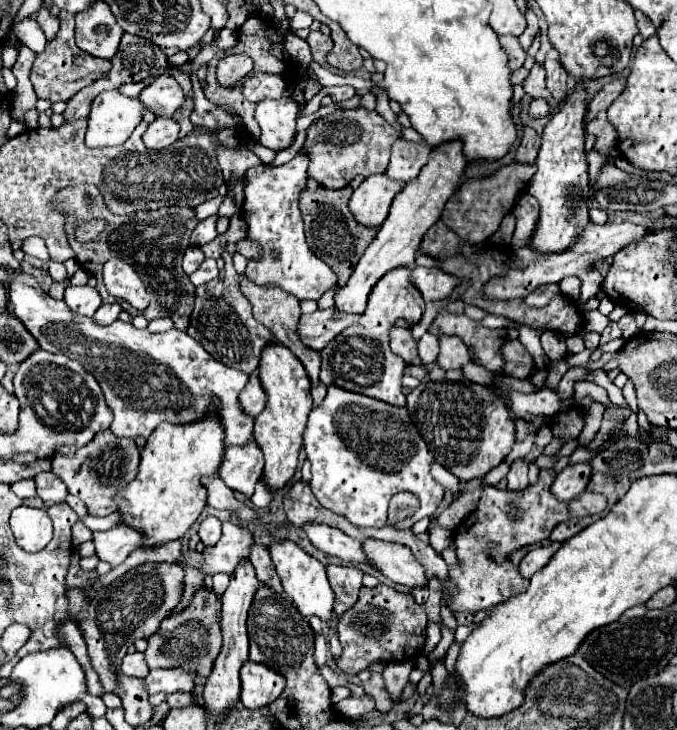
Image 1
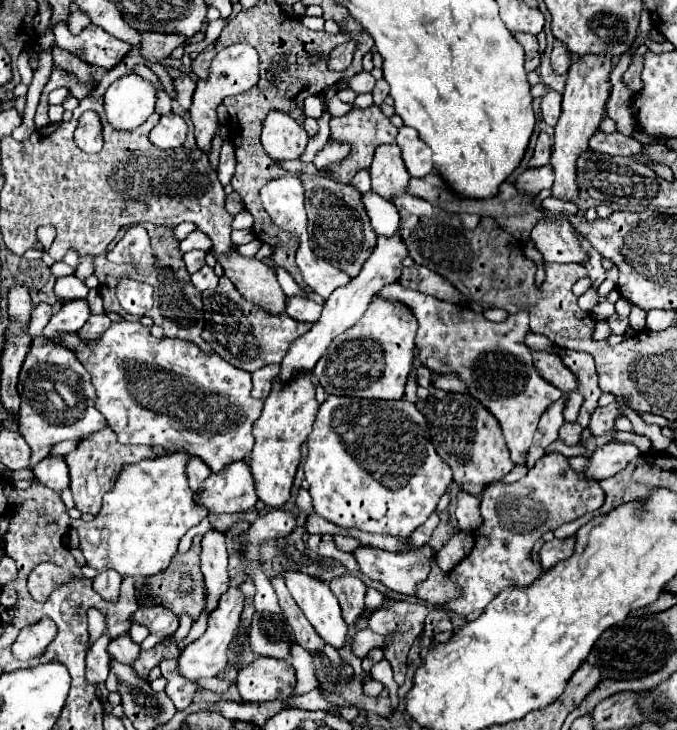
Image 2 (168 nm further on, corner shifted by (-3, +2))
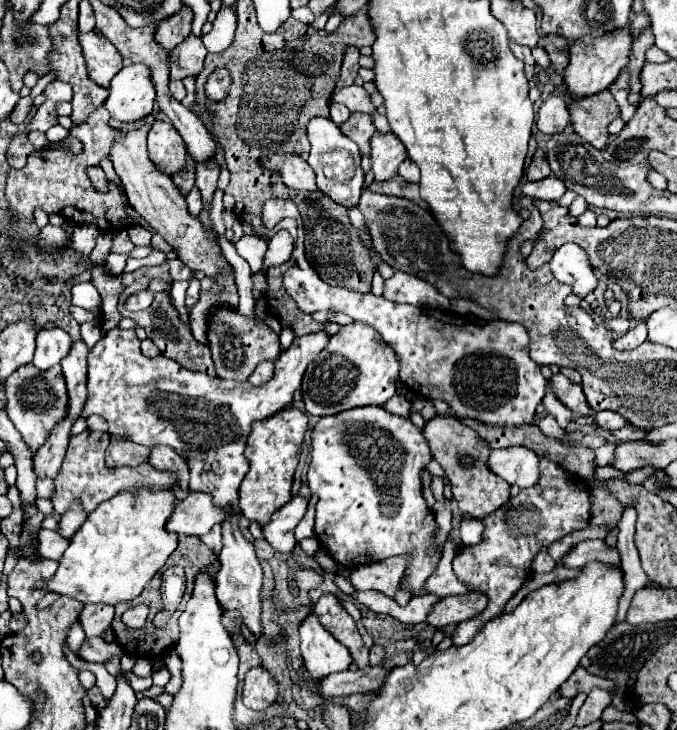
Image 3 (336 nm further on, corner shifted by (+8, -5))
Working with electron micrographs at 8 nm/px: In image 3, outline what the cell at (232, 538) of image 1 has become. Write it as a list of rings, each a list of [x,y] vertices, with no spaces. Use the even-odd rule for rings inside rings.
[[[294,496],[292,502],[282,506],[280,510],[276,510],[272,514],[272,520],[262,526],[264,540],[274,550],[278,550],[278,552],[292,552],[292,548],[296,546],[294,528],[302,520],[302,516],[306,514],[306,506],[308,506],[308,502],[304,498]]]

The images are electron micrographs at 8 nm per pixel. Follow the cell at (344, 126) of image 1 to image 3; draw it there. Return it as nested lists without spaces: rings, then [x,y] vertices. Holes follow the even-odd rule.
[[[352,112],[350,118],[344,124],[338,124],[340,132],[344,136],[348,136],[350,140],[354,140],[360,148],[362,156],[370,154],[370,138],[374,136],[376,128],[372,122],[370,114],[362,114],[362,112]]]

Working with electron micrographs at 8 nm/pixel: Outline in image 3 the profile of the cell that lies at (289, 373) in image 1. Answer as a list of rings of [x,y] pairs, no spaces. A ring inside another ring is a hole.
[[[286,406],[284,410],[272,414],[270,418],[256,420],[252,424],[252,432],[248,436],[244,452],[250,462],[250,470],[240,484],[240,510],[248,520],[256,520],[262,526],[278,508],[290,502],[292,476],[298,464],[298,452],[304,442],[306,430],[308,416],[294,406]]]

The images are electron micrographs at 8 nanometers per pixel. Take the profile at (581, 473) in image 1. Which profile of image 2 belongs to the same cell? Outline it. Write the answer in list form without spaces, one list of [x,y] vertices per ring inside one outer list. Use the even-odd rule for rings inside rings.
[[[611,441],[599,449],[595,449],[589,467],[585,471],[585,477],[591,479],[609,479],[617,475],[621,469],[625,469],[631,461],[635,461],[641,455],[641,451],[633,443],[621,443]]]

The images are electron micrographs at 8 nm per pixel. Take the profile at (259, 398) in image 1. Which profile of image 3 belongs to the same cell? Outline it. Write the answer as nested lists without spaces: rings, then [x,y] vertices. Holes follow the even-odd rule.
[[[264,362],[264,364],[260,364],[260,366],[252,372],[252,376],[248,378],[248,382],[250,382],[252,386],[264,386],[272,376],[274,376],[274,364],[272,364],[272,362]]]

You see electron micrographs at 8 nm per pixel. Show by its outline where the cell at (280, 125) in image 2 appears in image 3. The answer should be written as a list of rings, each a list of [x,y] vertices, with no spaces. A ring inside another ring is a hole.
[[[278,152],[262,156],[260,164],[268,170],[274,170],[282,176],[282,182],[294,190],[316,190],[314,170],[298,156],[288,152]]]

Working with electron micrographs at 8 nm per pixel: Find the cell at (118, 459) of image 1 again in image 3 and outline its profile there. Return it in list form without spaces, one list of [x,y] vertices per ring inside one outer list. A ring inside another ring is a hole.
[[[84,430],[82,434],[70,438],[62,470],[54,480],[56,494],[52,498],[52,504],[54,504],[56,514],[62,516],[62,512],[68,512],[68,506],[72,506],[76,500],[80,500],[84,512],[90,514],[100,502],[112,498],[114,494],[118,494],[122,490],[130,490],[134,486],[148,486],[148,488],[156,490],[156,488],[170,488],[174,484],[176,478],[172,474],[158,472],[150,464],[140,464],[134,468],[124,466],[124,468],[116,468],[116,470],[106,468],[104,450],[108,446],[108,440],[110,440],[108,432],[92,432],[92,430]]]

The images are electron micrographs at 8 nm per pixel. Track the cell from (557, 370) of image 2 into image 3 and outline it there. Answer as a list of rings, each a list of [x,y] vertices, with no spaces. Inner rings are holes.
[[[552,374],[552,378],[548,380],[548,388],[550,388],[550,392],[554,392],[556,398],[558,398],[564,406],[568,406],[574,414],[578,414],[578,416],[592,414],[592,410],[588,410],[586,396],[584,396],[580,384],[570,382],[570,380],[568,380],[566,376],[562,376],[562,374]]]

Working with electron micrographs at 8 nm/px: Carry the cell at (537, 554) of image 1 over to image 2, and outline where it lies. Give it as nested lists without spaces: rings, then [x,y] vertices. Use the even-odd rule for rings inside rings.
[[[569,537],[569,539],[563,539],[563,541],[553,539],[553,541],[545,543],[543,549],[541,549],[541,565],[543,565],[543,569],[547,571],[547,569],[555,567],[557,563],[569,559],[573,555],[573,551],[575,551],[575,537]]]

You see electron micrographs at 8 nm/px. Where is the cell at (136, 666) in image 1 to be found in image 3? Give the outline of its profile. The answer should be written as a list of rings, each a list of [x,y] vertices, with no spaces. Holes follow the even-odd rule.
[[[92,638],[92,640],[84,640],[82,648],[80,648],[80,656],[88,662],[100,662],[106,664],[110,658],[120,658],[124,654],[122,646],[114,640],[114,642],[104,642],[102,638]]]

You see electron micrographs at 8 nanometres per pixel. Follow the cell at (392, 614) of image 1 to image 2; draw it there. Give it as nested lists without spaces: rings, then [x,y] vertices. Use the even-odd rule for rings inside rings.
[[[361,629],[361,631],[355,635],[351,647],[353,647],[353,653],[355,653],[357,657],[365,657],[371,649],[381,647],[381,645],[383,645],[383,637],[381,637],[381,635],[373,633],[371,629]]]

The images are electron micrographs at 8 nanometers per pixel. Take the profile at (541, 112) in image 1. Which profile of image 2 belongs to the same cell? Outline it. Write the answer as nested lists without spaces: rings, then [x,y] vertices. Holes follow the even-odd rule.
[[[549,91],[549,93],[541,99],[541,113],[543,113],[543,121],[545,121],[549,127],[555,127],[559,115],[561,115],[561,93]]]

